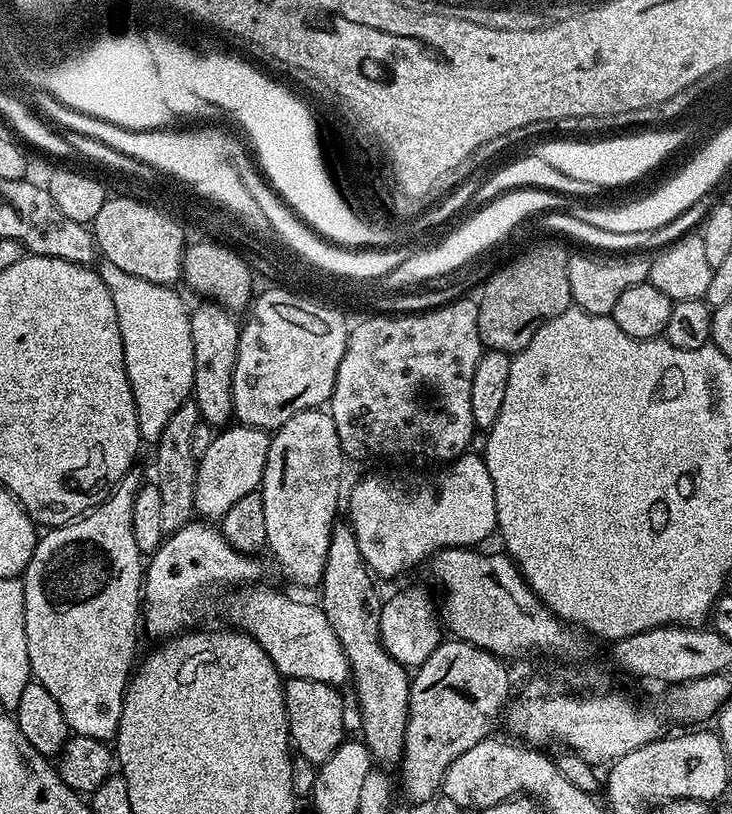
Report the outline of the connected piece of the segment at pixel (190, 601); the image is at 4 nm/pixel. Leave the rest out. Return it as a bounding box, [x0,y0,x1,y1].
[142,522,260,638]

